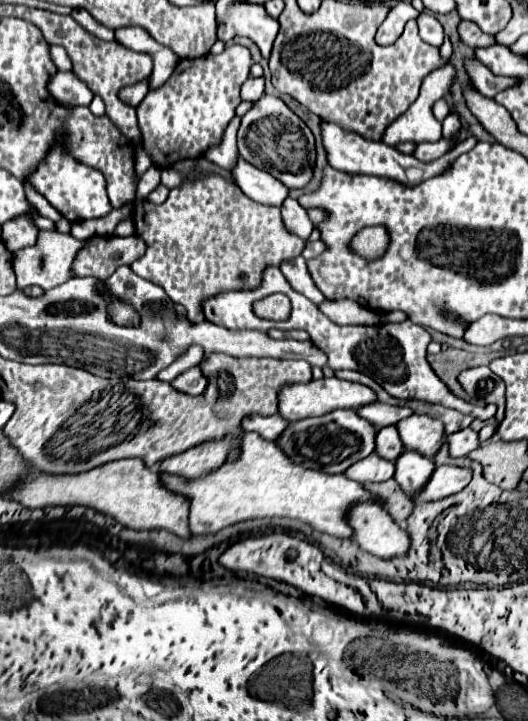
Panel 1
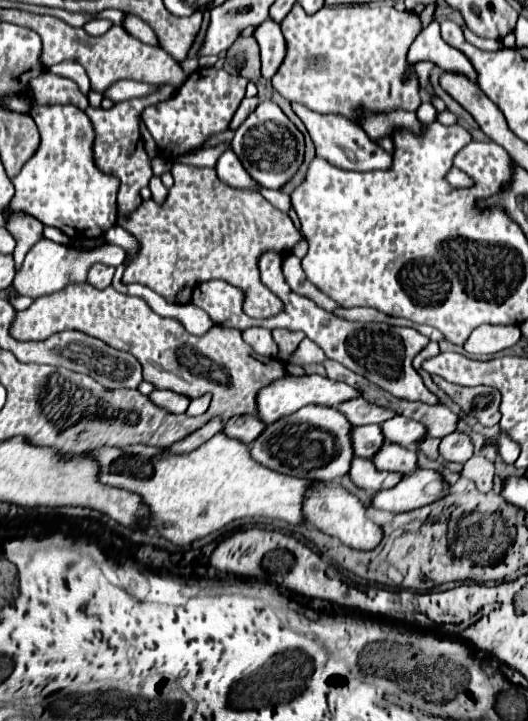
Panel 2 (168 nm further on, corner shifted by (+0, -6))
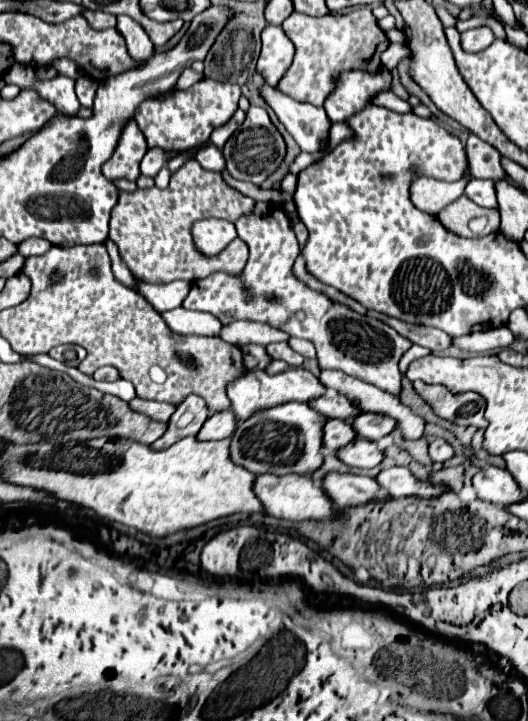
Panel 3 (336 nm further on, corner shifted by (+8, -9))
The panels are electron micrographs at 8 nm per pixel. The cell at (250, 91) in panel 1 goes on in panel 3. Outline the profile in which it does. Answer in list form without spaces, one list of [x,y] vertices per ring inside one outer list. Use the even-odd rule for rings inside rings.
[[[237,110],[227,124],[223,124],[221,128],[217,128],[217,130],[213,132],[211,144],[215,144],[217,148],[223,148],[223,144],[225,144],[225,142],[229,140],[229,136],[239,128],[239,124],[241,124],[243,120],[245,120],[245,112],[243,112],[243,110]]]

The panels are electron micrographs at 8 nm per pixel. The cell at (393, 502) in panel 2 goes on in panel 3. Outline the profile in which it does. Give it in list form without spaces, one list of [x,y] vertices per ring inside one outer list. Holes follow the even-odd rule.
[[[327,474],[323,488],[339,508],[353,508],[357,504],[369,504],[369,500],[391,500],[389,494],[381,494],[379,484],[361,474]]]

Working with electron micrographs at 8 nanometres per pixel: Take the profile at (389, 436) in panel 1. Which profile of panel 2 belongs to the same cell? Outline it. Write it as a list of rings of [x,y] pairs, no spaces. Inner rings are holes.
[[[361,425],[351,429],[351,445],[353,445],[355,457],[371,459],[373,453],[377,453],[381,443],[383,443],[383,437],[381,437],[379,425]]]

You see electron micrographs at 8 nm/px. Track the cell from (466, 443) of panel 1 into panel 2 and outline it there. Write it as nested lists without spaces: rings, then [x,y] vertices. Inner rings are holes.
[[[449,433],[441,439],[439,453],[445,461],[455,461],[455,463],[465,463],[473,455],[473,443],[467,433]]]

